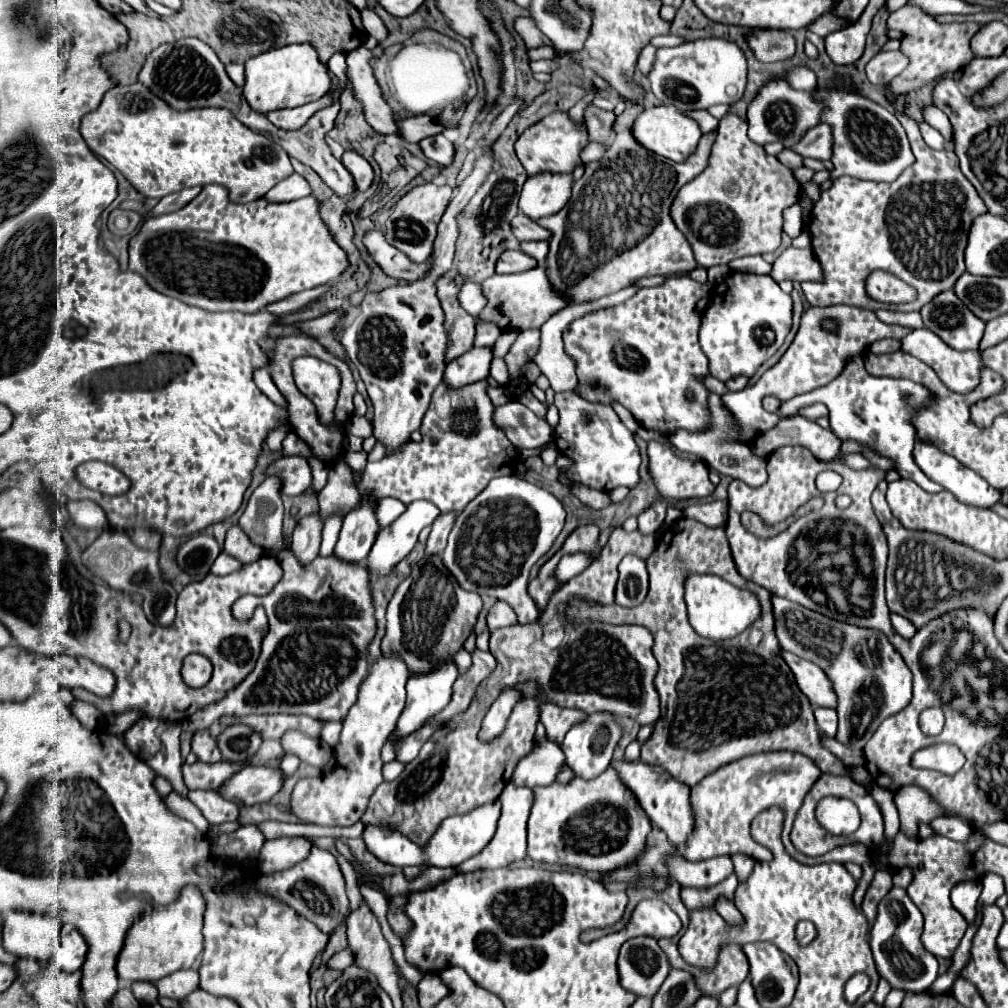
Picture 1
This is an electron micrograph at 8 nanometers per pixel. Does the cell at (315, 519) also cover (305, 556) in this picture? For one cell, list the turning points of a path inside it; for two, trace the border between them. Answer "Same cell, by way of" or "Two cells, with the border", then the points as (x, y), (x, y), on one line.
Same cell, by way of (311, 549)

